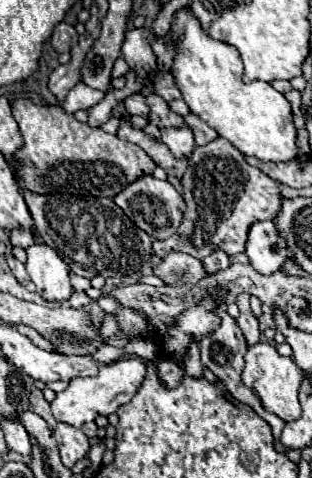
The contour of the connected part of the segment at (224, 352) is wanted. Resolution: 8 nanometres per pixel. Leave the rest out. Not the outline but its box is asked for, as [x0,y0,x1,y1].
[199,307,285,442]

